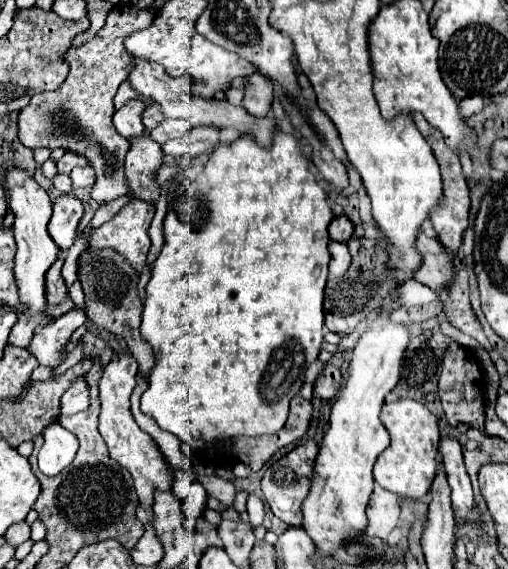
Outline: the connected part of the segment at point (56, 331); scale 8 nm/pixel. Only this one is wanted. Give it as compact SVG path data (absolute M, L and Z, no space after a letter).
M71 310L67 316L61 316L51 322L51 326L41 328L33 336L33 344L27 348L33 356L37 356L39 364L55 368L61 364L59 352L65 348L69 336L85 324L85 312L83 310Z

